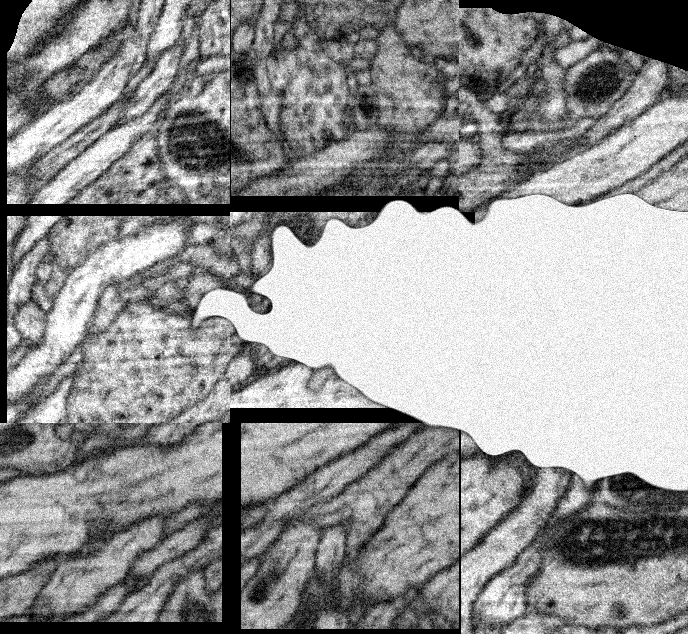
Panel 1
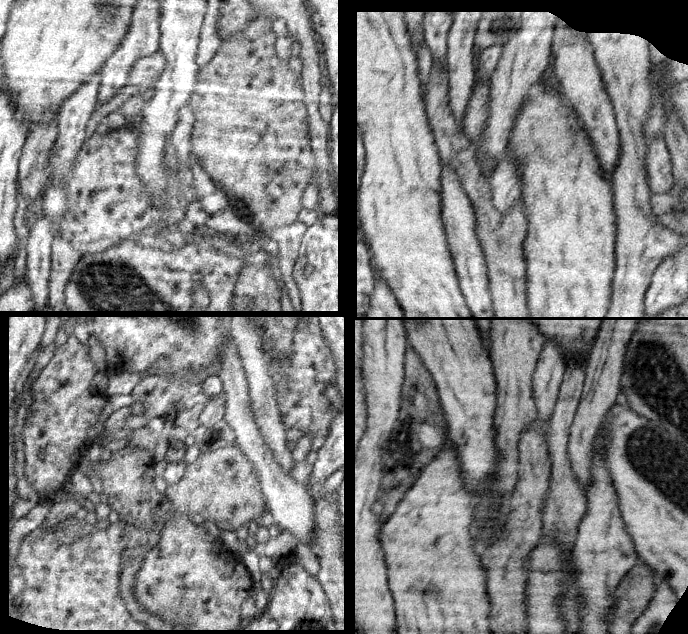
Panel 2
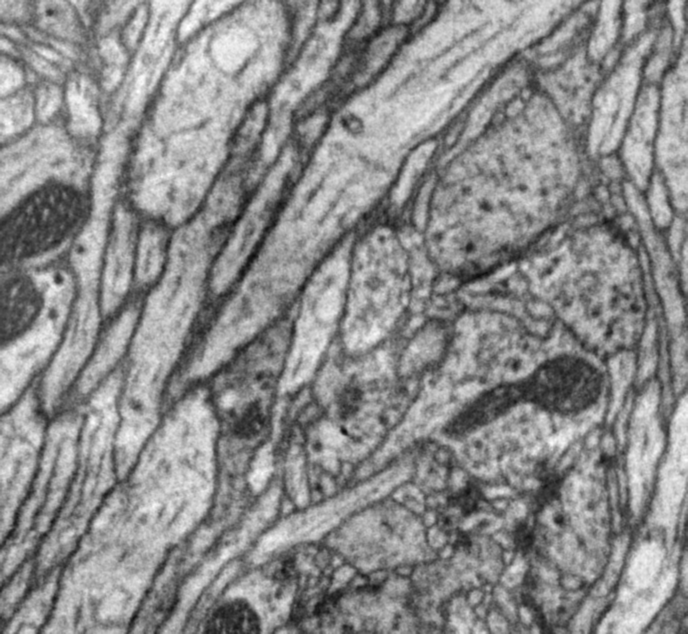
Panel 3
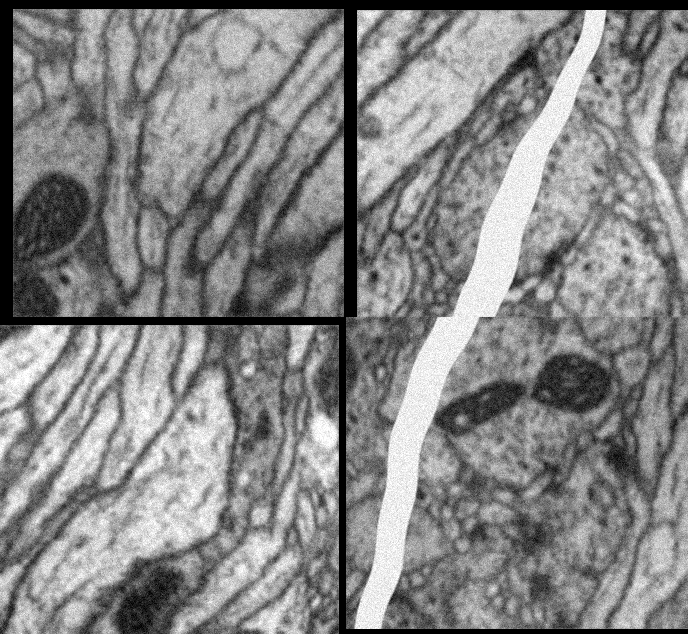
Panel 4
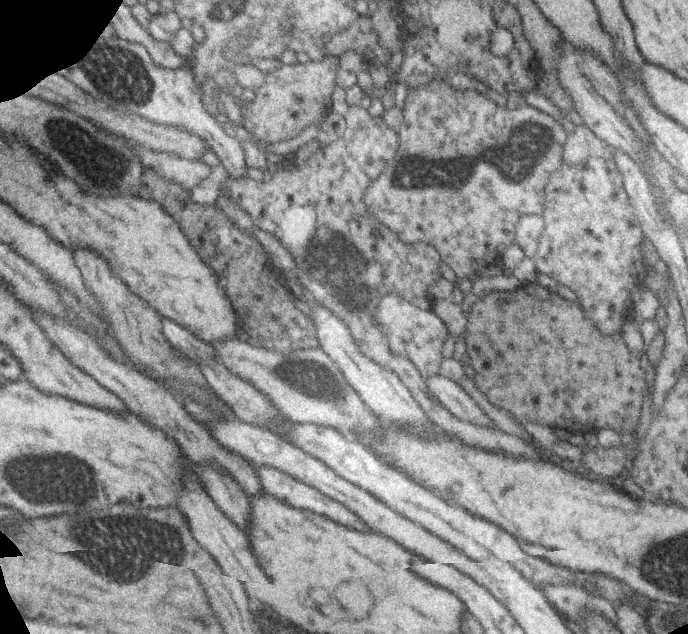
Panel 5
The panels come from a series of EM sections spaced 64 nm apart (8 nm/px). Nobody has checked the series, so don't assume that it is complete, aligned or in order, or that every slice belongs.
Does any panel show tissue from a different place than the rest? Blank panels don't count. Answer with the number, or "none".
none

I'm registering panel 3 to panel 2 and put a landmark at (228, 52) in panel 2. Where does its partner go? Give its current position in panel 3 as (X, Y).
(559, 130)

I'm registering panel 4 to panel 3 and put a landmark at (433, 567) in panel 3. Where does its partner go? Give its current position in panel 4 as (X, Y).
(450, 562)

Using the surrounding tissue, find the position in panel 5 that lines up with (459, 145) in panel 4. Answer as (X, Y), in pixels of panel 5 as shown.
(524, 435)

